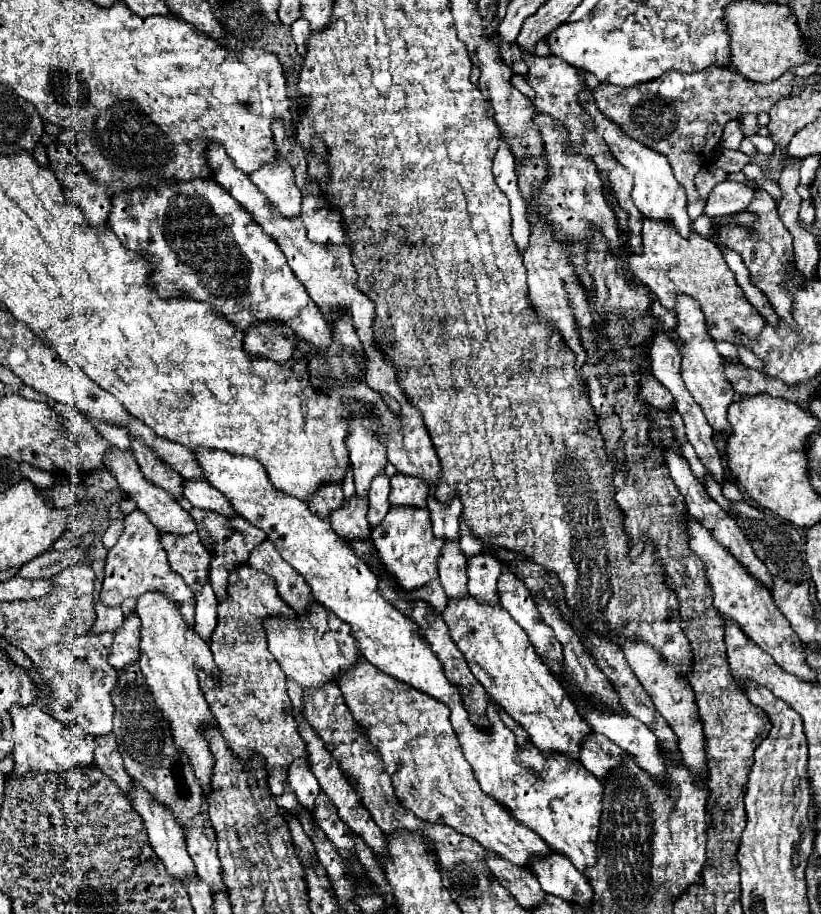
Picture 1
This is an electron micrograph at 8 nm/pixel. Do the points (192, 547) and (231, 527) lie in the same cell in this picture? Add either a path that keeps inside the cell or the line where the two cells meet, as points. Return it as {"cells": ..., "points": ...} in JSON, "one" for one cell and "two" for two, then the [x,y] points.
{"cells":"two","points":[[196,531],[198,531],[200,542],[202,542],[202,544],[208,549],[208,552],[210,552],[211,554],[210,567],[208,568],[209,581]]}

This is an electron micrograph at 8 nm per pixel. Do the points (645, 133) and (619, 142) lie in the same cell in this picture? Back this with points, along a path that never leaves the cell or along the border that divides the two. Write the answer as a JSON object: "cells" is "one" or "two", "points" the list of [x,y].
{"cells":"two","points":[[606,118],[617,124],[622,129],[622,132],[632,138],[632,140],[637,140],[640,144],[650,148],[650,150],[663,155]]}

